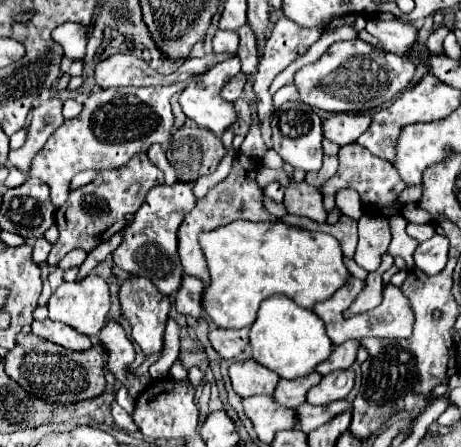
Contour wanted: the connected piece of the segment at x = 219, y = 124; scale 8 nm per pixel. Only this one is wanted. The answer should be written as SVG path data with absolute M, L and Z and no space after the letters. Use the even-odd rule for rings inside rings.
M230 57L230 59L214 65L214 67L208 69L206 73L196 75L196 77L188 83L188 87L180 93L180 105L182 105L182 111L186 113L186 117L188 117L188 119L194 119L200 127L210 129L210 131L214 131L216 135L222 135L222 133L234 123L236 111L234 111L234 105L232 105L232 103L228 103L228 101L224 101L224 99L220 97L220 91L222 91L222 87L230 81L230 77L234 77L238 71L241 71L239 57Z

